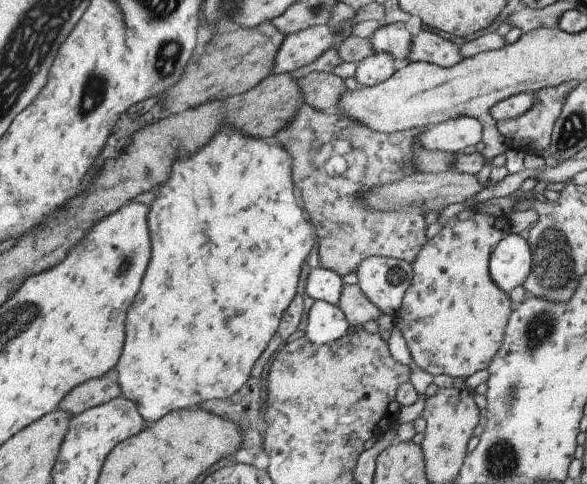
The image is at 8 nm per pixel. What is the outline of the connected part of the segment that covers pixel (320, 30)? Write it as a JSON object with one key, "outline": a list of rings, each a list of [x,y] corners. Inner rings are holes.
{"outline":[[[344,21],[337,26],[316,25],[296,34],[286,35],[286,40],[278,50],[272,75],[294,72],[316,62],[324,52],[336,48],[340,34],[344,36],[355,24],[356,22]]]}

